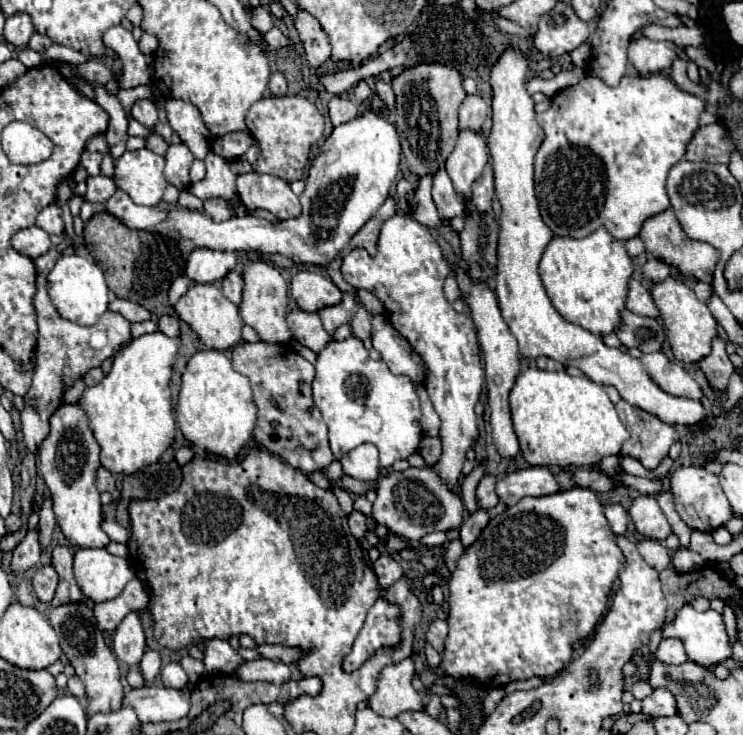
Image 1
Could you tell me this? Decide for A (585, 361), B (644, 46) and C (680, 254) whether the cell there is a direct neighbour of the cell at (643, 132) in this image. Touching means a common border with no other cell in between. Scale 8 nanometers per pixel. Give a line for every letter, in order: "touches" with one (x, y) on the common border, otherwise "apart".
A: touches (533, 177)
B: touches (653, 73)
C: touches (651, 215)

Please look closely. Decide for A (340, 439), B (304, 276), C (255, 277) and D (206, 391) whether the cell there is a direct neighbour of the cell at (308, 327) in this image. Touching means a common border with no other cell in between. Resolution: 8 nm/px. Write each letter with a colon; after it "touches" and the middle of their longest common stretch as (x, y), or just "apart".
A: touches (324, 346)
B: touches (307, 311)
C: touches (288, 326)
D: apart

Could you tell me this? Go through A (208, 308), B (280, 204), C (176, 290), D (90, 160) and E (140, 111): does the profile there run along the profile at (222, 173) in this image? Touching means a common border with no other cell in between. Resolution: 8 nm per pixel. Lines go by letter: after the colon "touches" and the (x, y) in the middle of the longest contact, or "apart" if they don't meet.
A: apart
B: touches (237, 189)
C: apart
D: apart
E: apart

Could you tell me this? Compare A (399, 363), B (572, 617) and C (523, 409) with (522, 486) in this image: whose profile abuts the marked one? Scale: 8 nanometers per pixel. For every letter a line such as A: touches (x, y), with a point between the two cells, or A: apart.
A: apart
B: touches (534, 496)
C: touches (540, 466)

